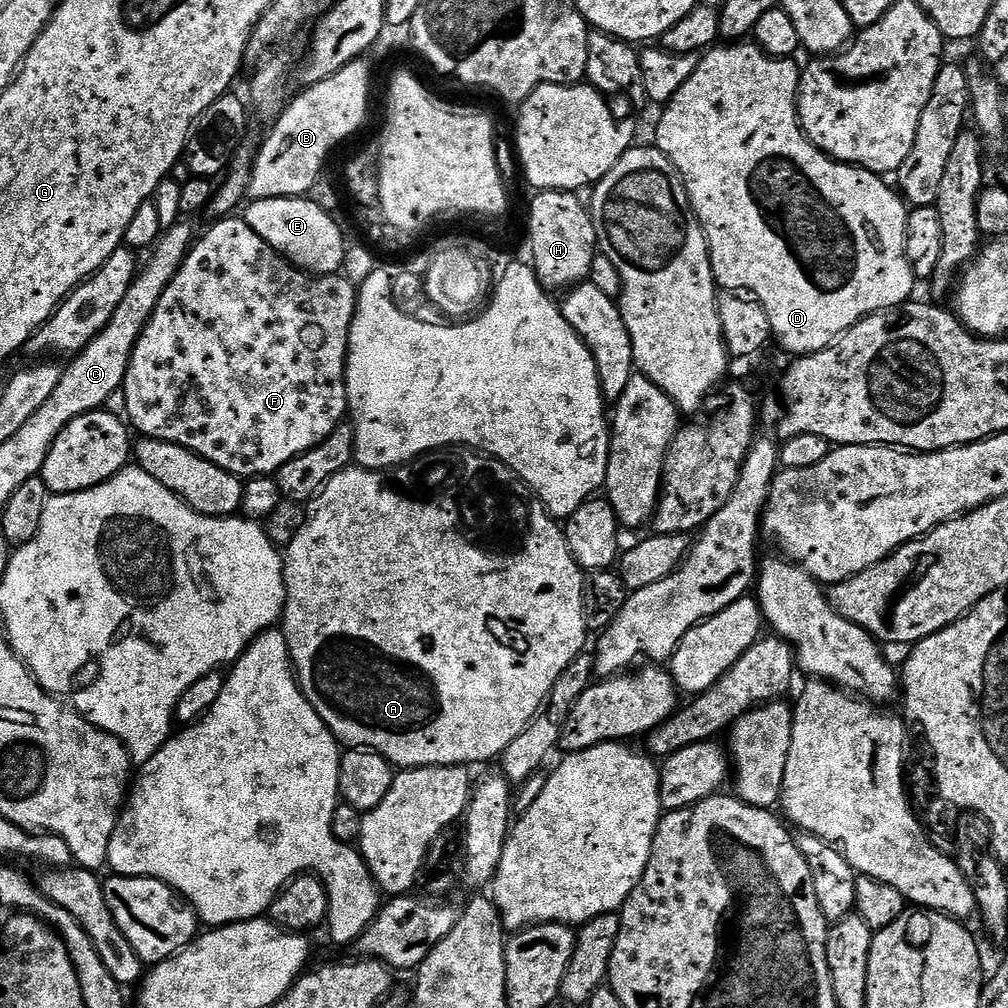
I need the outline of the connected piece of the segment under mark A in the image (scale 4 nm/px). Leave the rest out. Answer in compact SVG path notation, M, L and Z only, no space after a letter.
M471 448L460 452L460 456L452 456L444 468L440 464L432 464L436 468L436 492L432 492L432 500L428 504L412 504L412 500L400 500L396 492L388 492L380 480L376 480L376 474L369 474L367 470L362 470L355 466L342 469L338 474L334 474L328 483L321 488L316 499L307 505L304 525L298 530L298 534L288 545L283 553L284 557L284 615L282 617L282 631L288 639L288 654L292 657L292 667L296 674L296 679L300 681L300 689L304 691L304 697L314 706L316 713L326 722L326 726L335 734L337 741L341 745L351 746L356 750L371 750L379 756L385 756L389 764L397 769L406 768L433 768L439 764L451 764L453 766L473 766L479 760L495 761L518 736L528 728L528 724L543 709L548 695L552 692L554 682L576 661L577 656L585 651L584 639L590 636L586 622L582 618L582 586L584 585L585 573L579 564L570 554L568 543L564 537L563 527L553 517L549 516L544 505L529 492L523 480L511 472L502 461L494 459L487 454L481 454Z

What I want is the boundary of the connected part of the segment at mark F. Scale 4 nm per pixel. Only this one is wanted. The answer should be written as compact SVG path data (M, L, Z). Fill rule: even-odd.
M220 218L215 223L201 240L199 237L193 243L176 276L165 286L158 306L134 346L122 385L124 408L131 427L135 431L137 428L141 437L186 447L239 478L272 476L286 462L318 447L335 428L341 427L343 420L340 419L345 419L348 395L344 385L344 361L348 358L348 331L356 313L357 289L343 275L317 276L293 266L265 240L258 238L242 218Z

